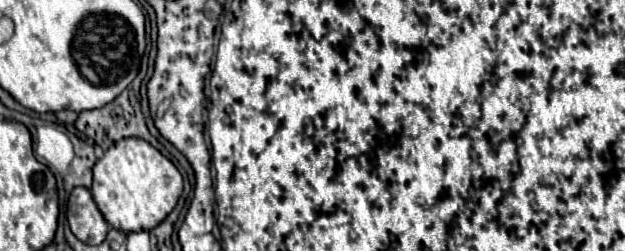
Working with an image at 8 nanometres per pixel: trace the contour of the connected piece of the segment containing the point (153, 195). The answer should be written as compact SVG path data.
M122 139L114 143L94 165L92 195L104 219L122 233L150 231L176 207L182 195L182 175L170 159L144 139Z

